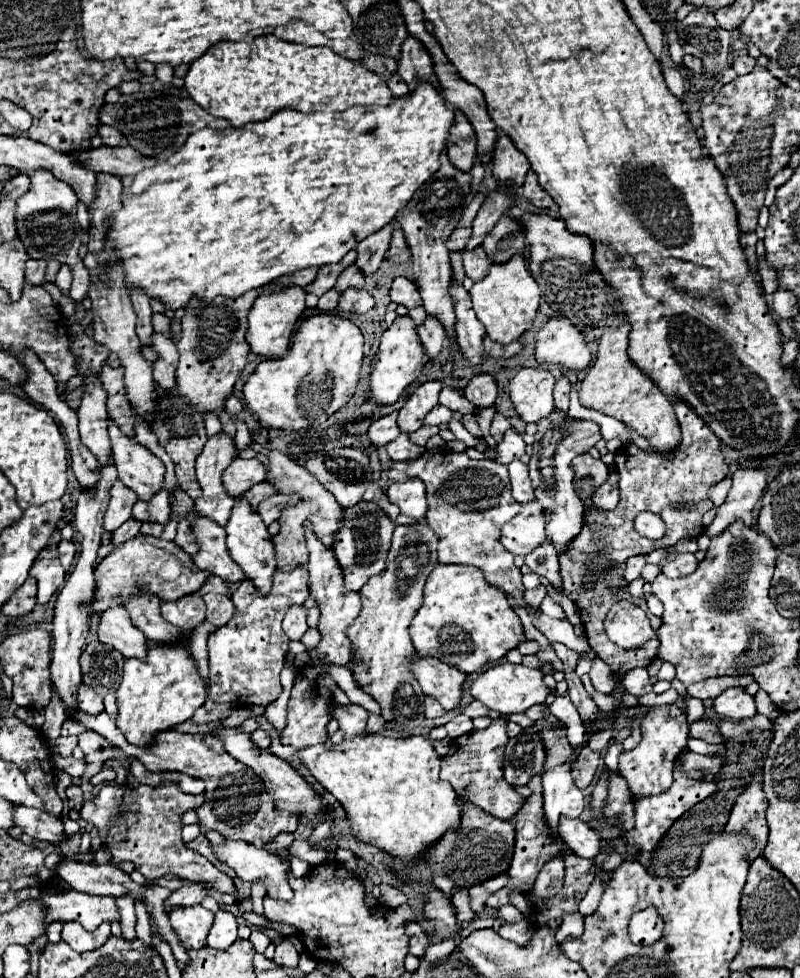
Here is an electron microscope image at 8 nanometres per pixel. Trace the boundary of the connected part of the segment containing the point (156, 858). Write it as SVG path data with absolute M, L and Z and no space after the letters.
M105 785L99 791L99 797L95 801L85 801L81 809L81 817L97 825L103 845L109 847L113 853L113 863L117 865L121 861L131 861L135 869L147 881L153 881L165 873L173 873L175 877L181 877L193 883L199 883L199 881L207 883L219 893L229 893L239 899L233 879L221 873L213 863L209 863L197 851L187 849L183 845L183 839L179 837L183 827L181 823L183 813L199 807L205 795L199 795L199 797L187 795L179 791L177 785L159 785L159 787L139 785L133 791L131 789L133 787L129 785Z

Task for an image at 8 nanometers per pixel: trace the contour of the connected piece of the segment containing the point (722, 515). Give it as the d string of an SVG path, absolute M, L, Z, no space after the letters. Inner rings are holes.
M737 469L737 473L733 473L733 487L725 503L715 509L717 515L713 523L705 529L705 535L717 537L735 521L743 521L745 525L751 525L753 509L757 501L763 497L765 487L767 487L765 469Z

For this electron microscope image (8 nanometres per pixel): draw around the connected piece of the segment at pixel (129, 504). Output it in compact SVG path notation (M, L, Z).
M115 481L111 487L111 501L103 517L103 529L105 531L115 531L119 529L127 519L131 519L131 509L137 503L135 493L127 489L121 481Z

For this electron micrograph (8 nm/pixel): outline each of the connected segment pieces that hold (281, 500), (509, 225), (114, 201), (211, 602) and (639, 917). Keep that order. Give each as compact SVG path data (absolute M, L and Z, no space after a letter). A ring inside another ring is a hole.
M275 493L273 497L269 497L267 501L263 501L263 503L257 507L257 513L261 515L261 519L263 519L265 525L271 525L273 521L279 519L281 509L287 507L287 505L295 505L295 497L283 497L283 495Z
M505 215L489 231L489 235L485 237L481 247L485 249L487 257L493 263L507 263L513 255L517 255L525 247L523 227L509 215Z
M97 173L97 207L119 207L123 185L121 179L107 173Z
M207 595L203 601L207 605L207 621L217 627L227 625L235 613L235 605L229 595Z
M647 907L631 917L629 923L629 937L637 945L653 945L659 941L663 931L663 921L657 915L655 907Z

